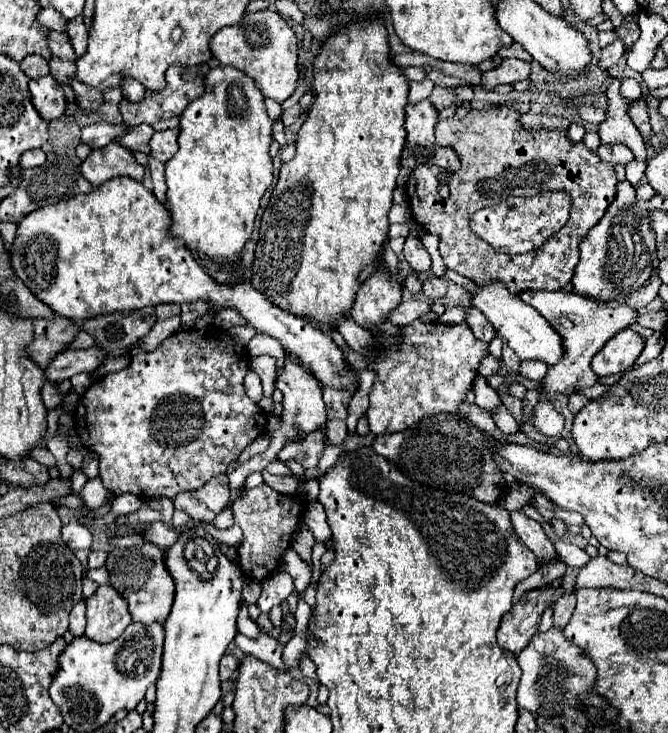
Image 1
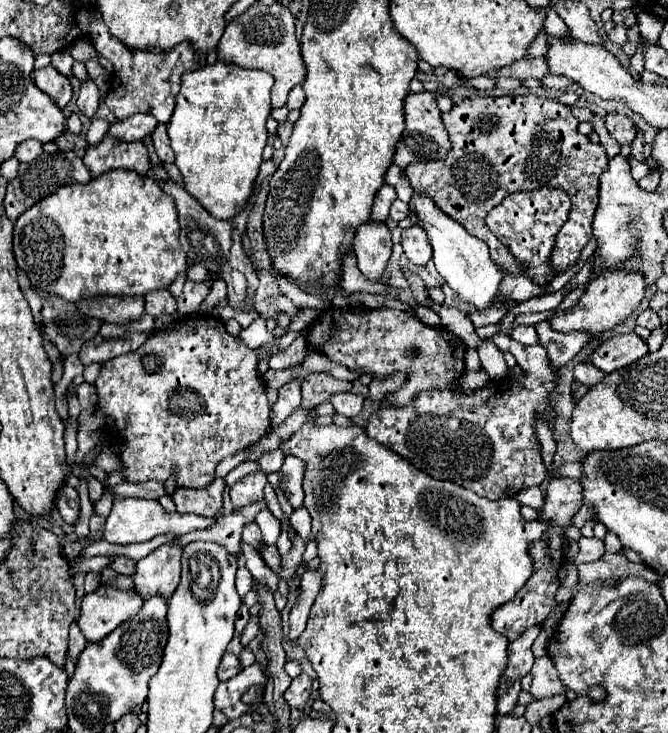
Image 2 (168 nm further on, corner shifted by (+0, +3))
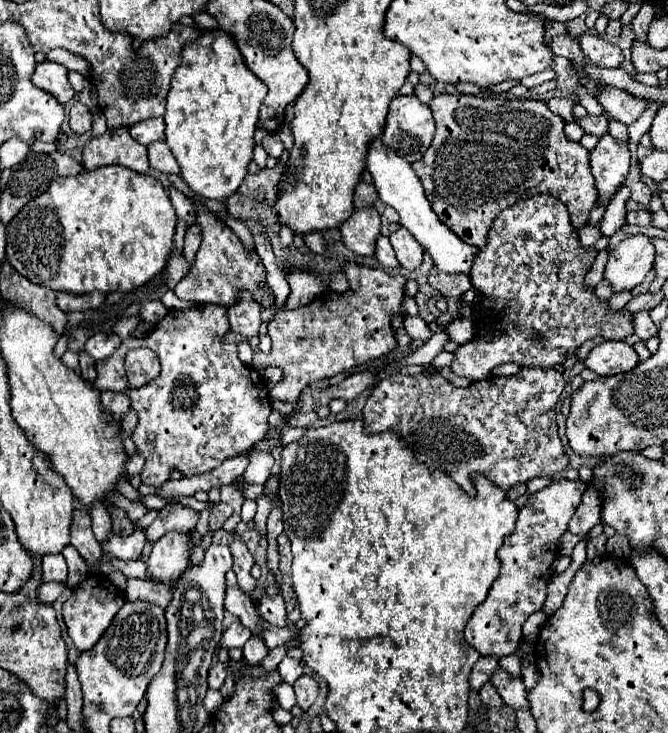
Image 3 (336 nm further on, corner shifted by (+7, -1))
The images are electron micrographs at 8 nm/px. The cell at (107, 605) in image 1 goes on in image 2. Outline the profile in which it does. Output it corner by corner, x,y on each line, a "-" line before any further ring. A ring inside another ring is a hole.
100,585
96,591
84,595
78,627
88,643
102,641
122,621
130,619
142,607
136,591
122,591
110,585

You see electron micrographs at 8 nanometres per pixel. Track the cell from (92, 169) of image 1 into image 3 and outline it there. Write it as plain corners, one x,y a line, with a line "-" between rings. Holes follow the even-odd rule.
119,127
117,131
105,131
103,135
89,139
83,147
83,167
93,171
107,165
121,165
137,173
147,173
147,147
133,141
125,127

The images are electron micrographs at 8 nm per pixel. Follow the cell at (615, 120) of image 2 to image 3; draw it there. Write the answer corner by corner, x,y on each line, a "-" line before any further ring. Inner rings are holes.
601,85
595,93
595,99
603,107
603,117
607,121
619,121
623,125
633,125
645,111
645,99
633,99
623,89

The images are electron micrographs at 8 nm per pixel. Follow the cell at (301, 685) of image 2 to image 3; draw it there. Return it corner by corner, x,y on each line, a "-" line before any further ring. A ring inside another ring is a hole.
301,675
295,683
293,683
293,689
295,689
295,697
297,697
297,705
307,711
313,701
317,699
317,693
319,693
319,687
317,687
317,681
311,677
311,675

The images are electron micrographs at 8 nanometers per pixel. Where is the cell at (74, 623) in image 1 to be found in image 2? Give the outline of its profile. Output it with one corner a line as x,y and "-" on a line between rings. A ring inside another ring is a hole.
74,623
74,625
70,627
70,649
68,649
68,655
70,655
70,659
72,659
74,663
76,663
78,655
80,655
80,651
84,651
86,645
88,645
86,637
82,635
82,631
78,631
78,625

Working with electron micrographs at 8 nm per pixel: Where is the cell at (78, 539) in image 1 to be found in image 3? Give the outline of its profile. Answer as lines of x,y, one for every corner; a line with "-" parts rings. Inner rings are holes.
51,553
41,559
43,563
43,581
65,581
67,579
67,563
61,553

